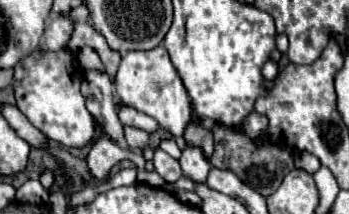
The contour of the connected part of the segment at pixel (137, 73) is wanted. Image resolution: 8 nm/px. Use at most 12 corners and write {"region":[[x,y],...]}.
{"region":[[162,45],[128,51],[118,105],[154,117],[174,137],[192,119],[182,79]]}

